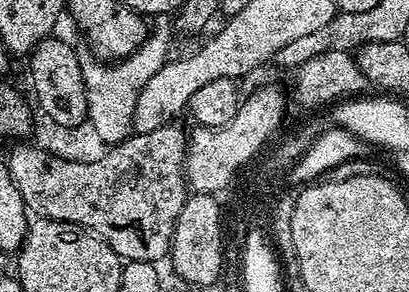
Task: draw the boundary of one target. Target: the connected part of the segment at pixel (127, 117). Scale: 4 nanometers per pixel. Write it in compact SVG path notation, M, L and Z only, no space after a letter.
M156 27L151 29L144 45L127 60L105 63L91 54L80 56L82 78L86 85L86 98L88 99L87 121L93 124L108 146L119 144L121 140L128 139L133 131L132 119L139 92L146 86L146 82L154 74L157 74L158 70L162 69L165 61L164 32Z

